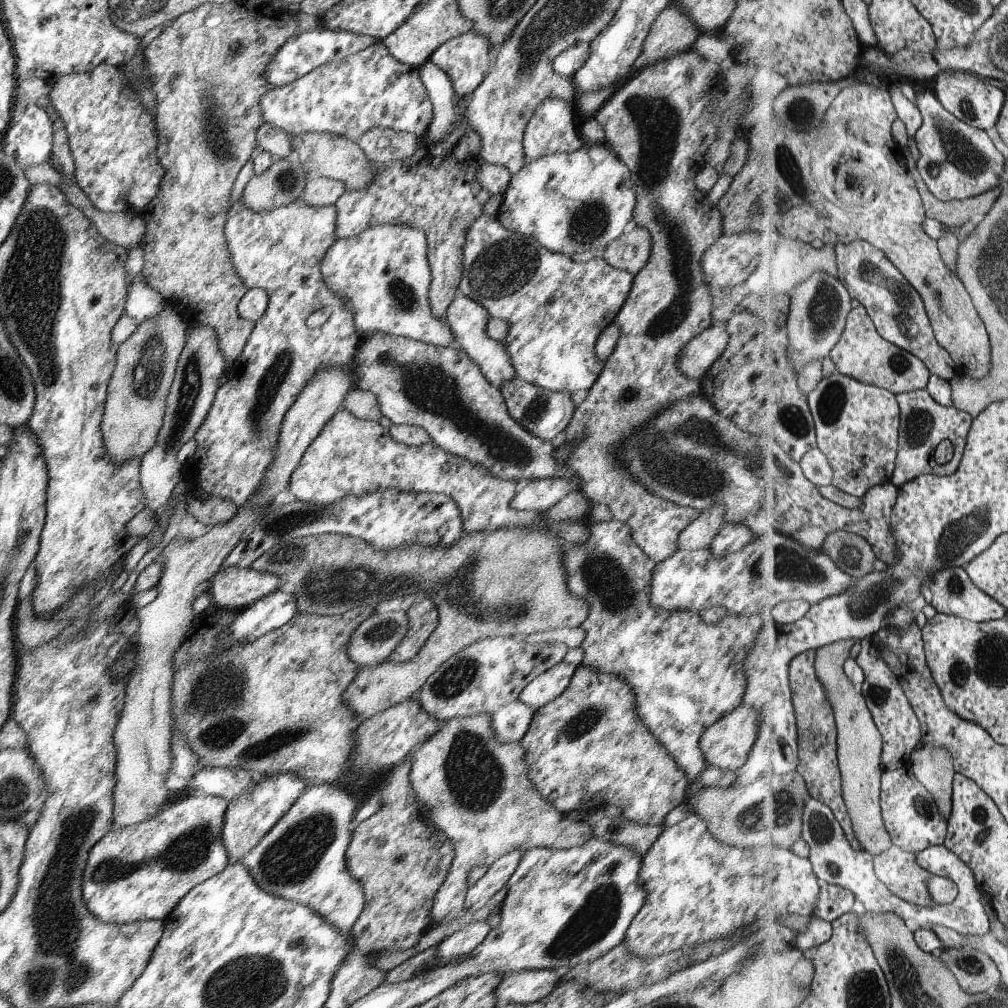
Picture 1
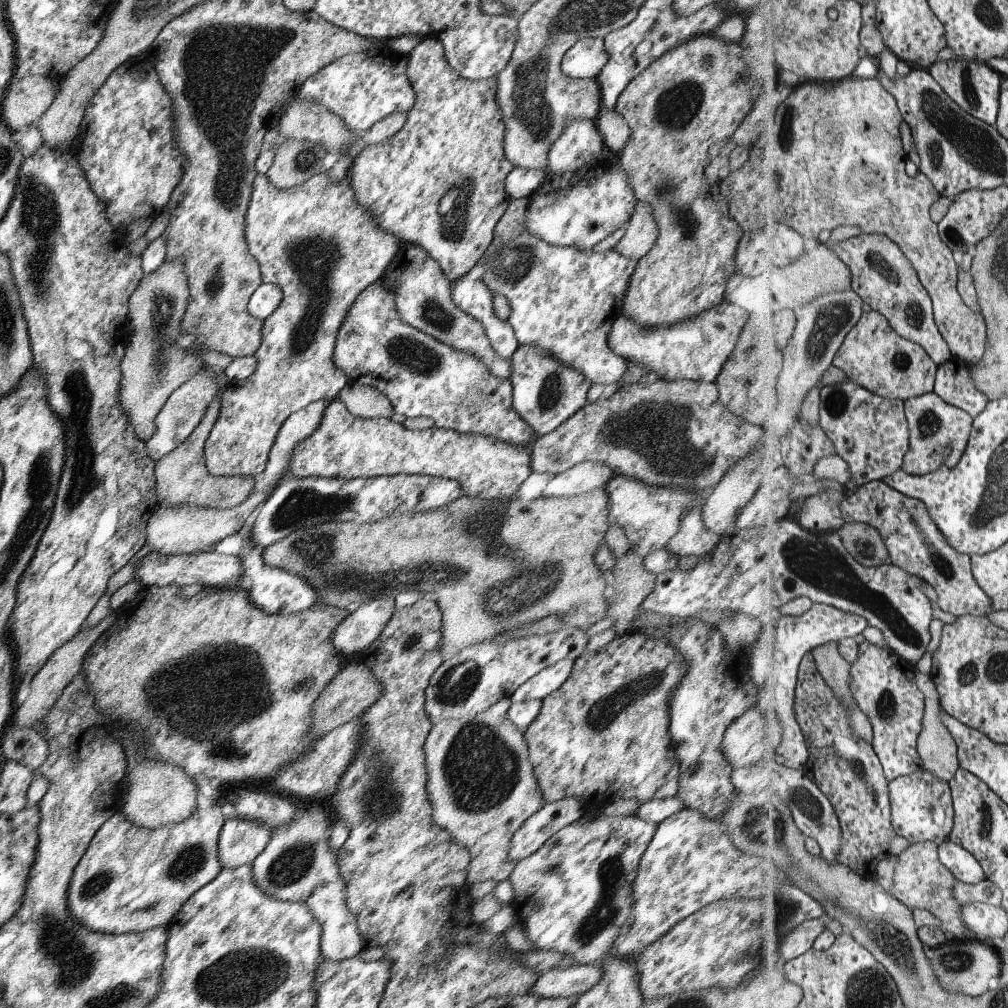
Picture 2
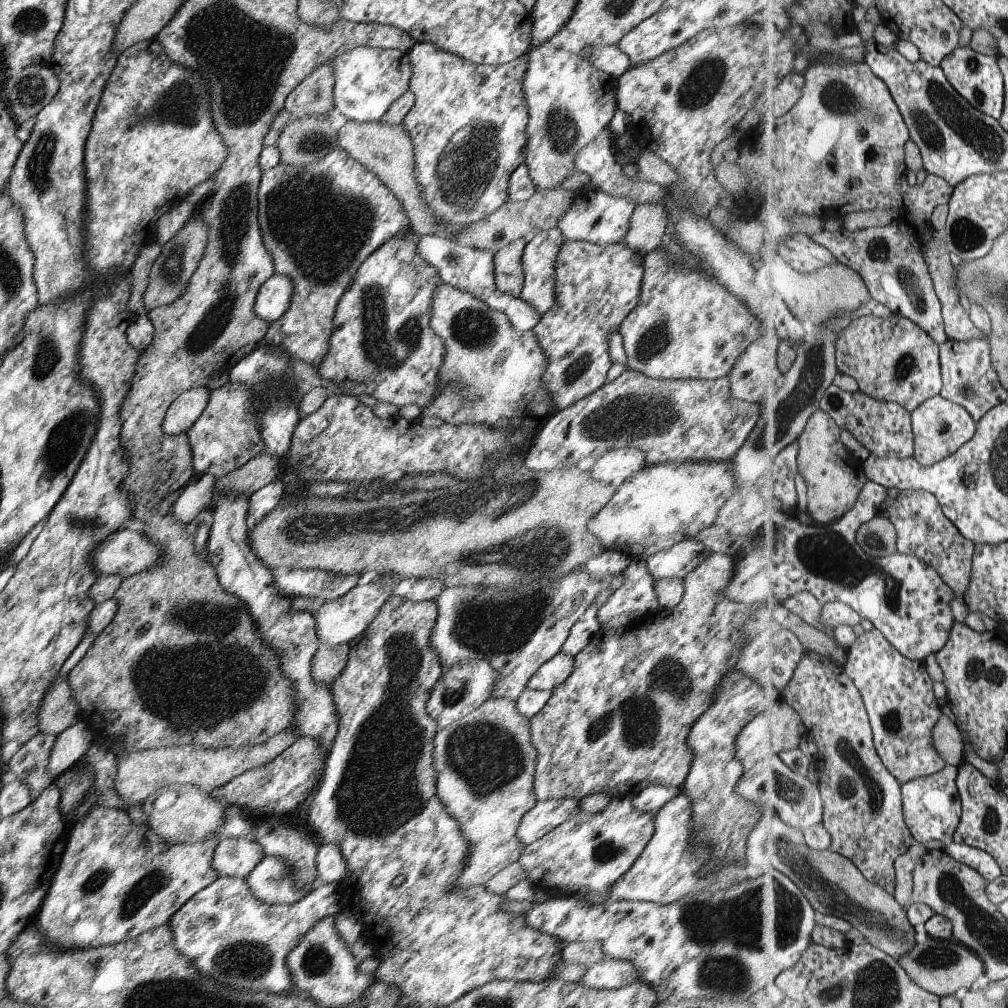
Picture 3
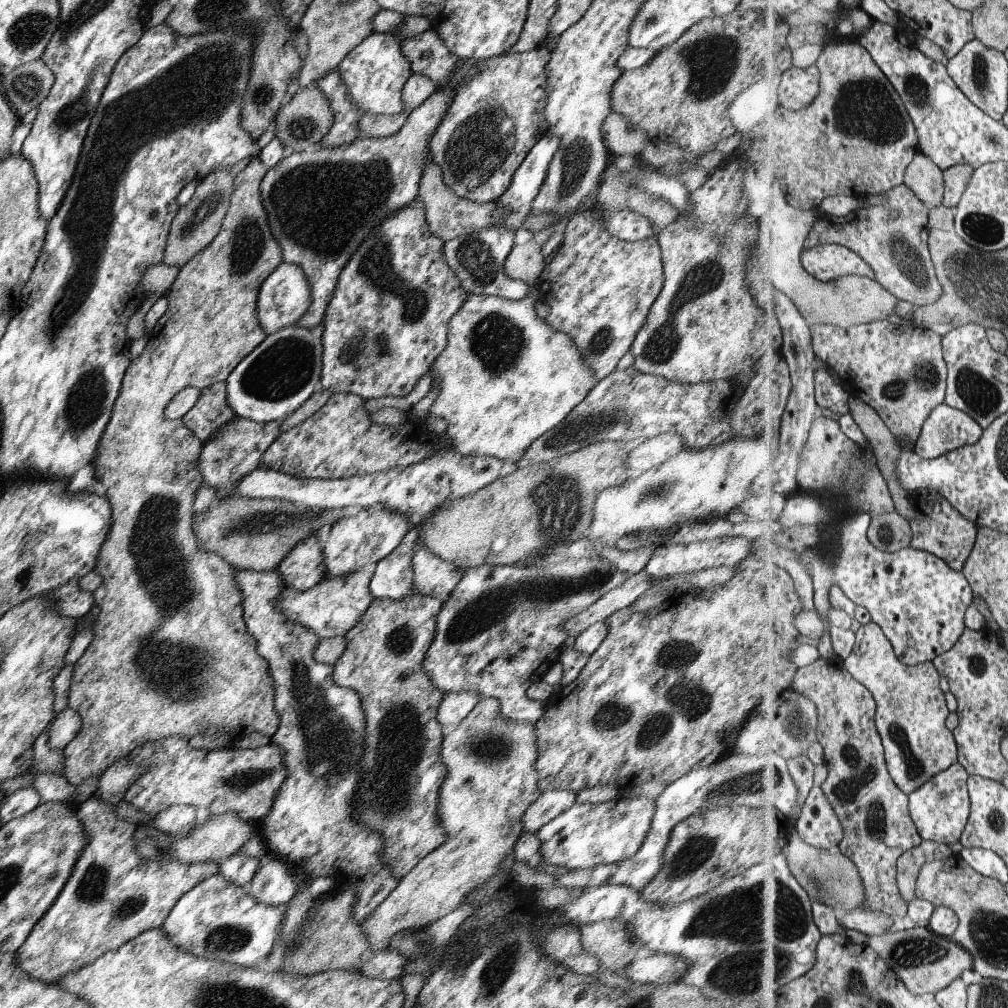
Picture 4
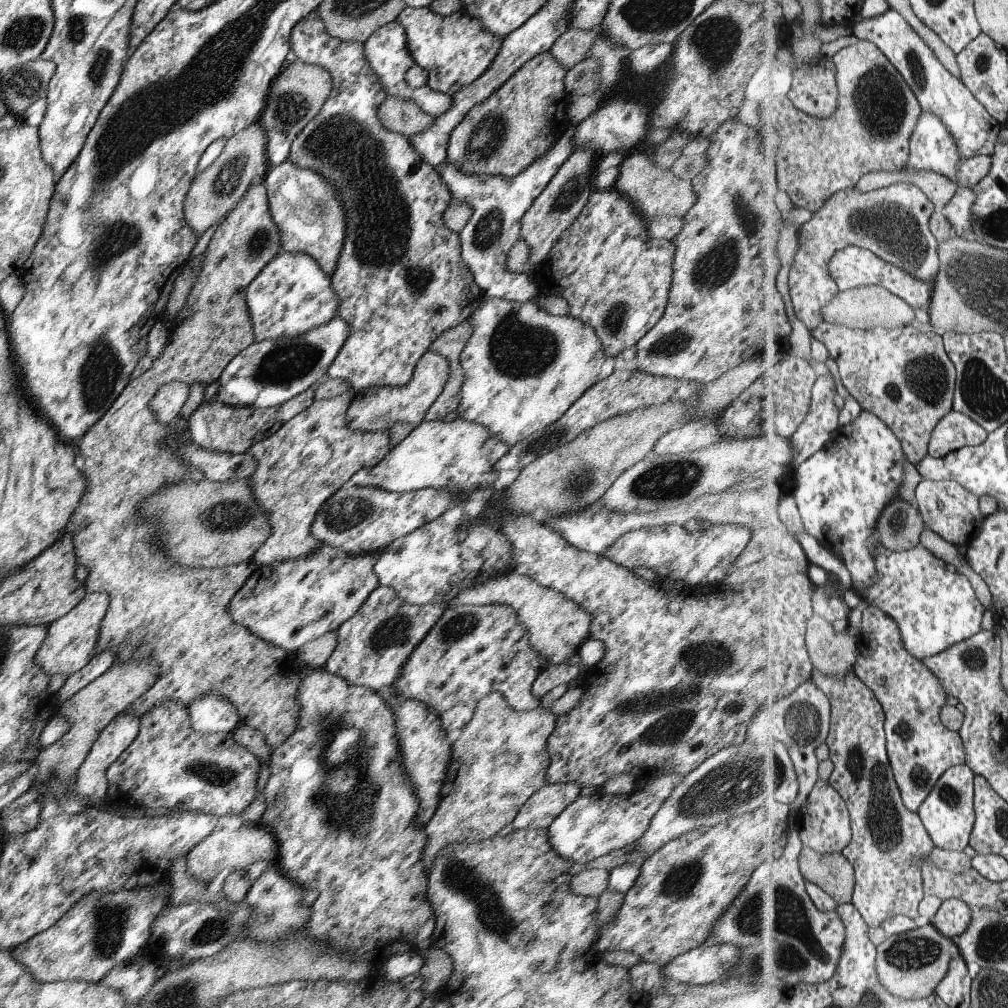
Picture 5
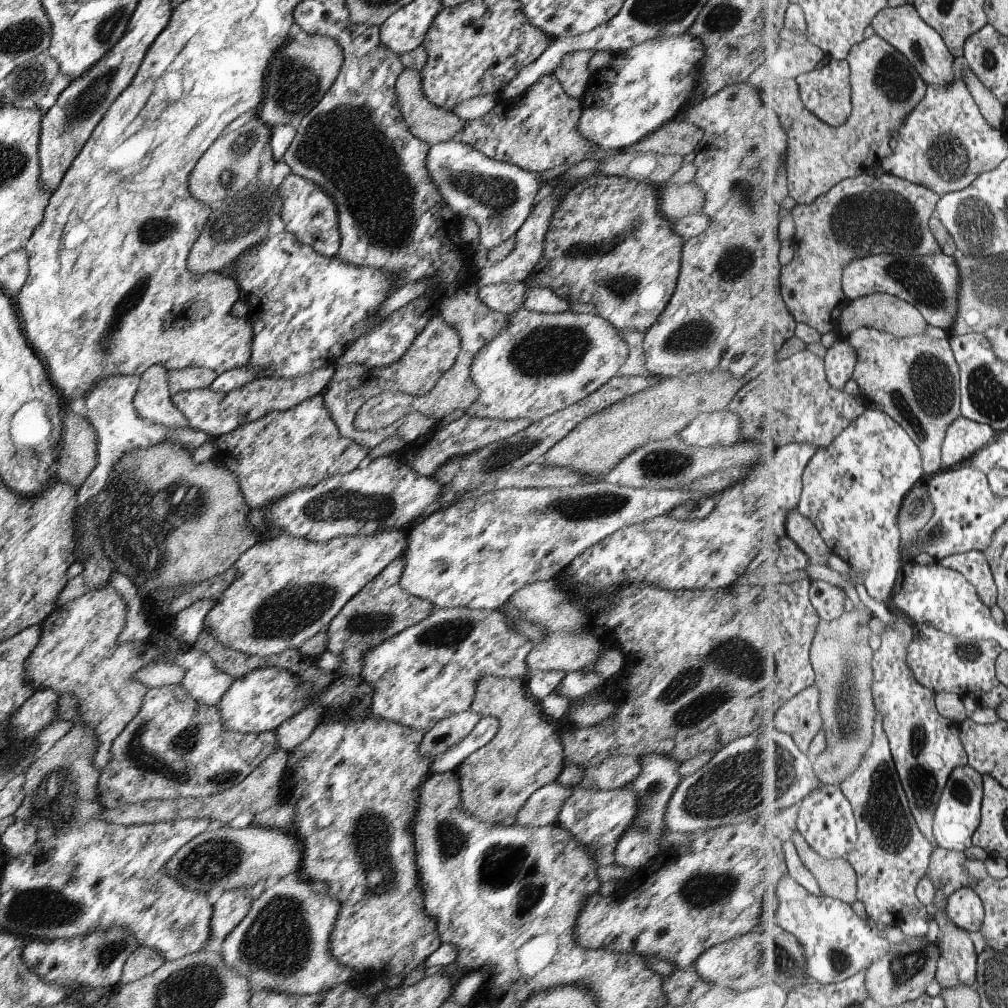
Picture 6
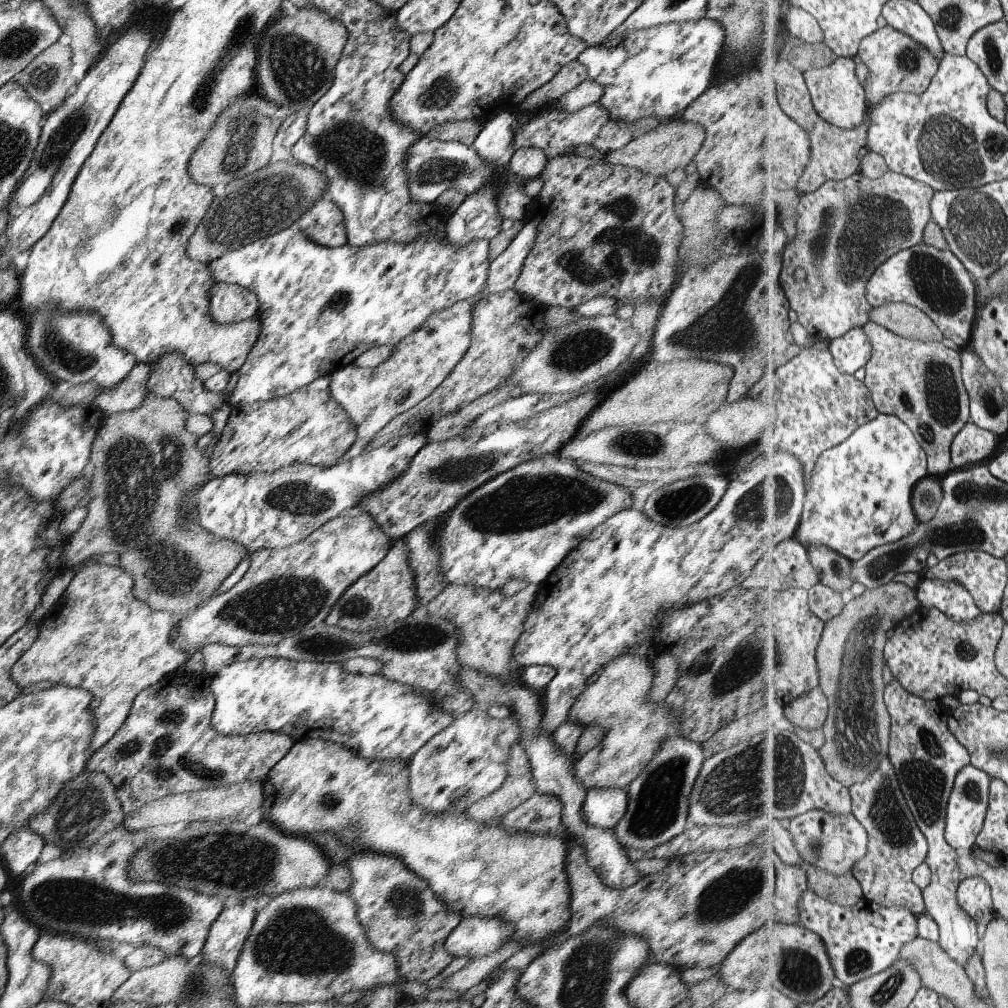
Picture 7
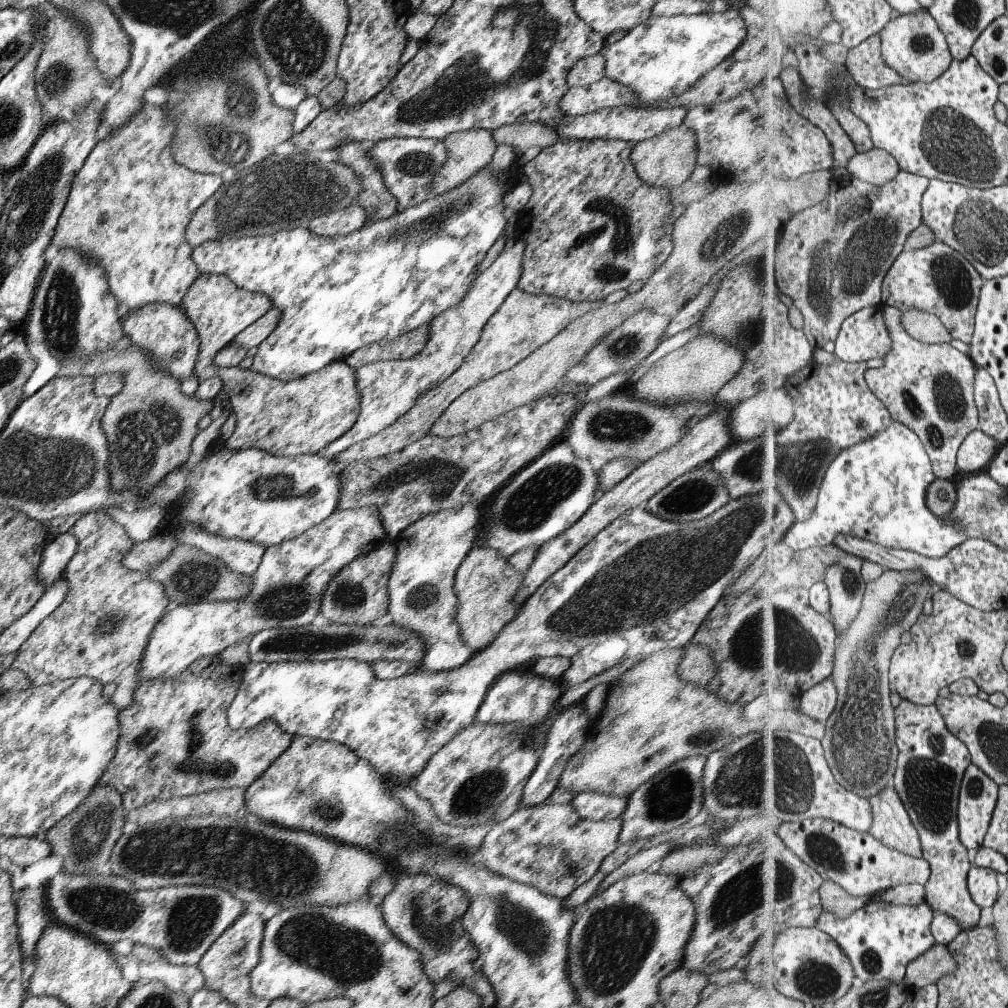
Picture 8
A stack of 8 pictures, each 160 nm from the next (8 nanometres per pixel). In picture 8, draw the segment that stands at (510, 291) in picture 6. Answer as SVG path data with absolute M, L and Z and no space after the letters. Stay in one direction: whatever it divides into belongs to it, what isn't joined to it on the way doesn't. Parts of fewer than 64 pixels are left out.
M487 165L446 193L427 196L418 205L399 208L392 216L365 223L361 228L343 236L324 237L313 234L307 227L295 227L286 231L275 231L268 235L251 234L242 237L206 240L192 250L192 259L199 273L225 275L240 289L269 297L272 307L280 310L277 326L265 340L257 345L257 352L253 355L253 361L249 368L254 373L261 373L266 377L276 378L278 381L291 381L315 372L333 361L344 360L348 354L362 346L391 341L392 338L397 338L397 335L405 334L423 323L431 322L440 312L450 309L462 301L466 290L471 286L471 281L477 276L477 265L507 226L508 215L506 215L506 208L501 201L506 194L506 184L501 179L492 177L491 174L492 170Z

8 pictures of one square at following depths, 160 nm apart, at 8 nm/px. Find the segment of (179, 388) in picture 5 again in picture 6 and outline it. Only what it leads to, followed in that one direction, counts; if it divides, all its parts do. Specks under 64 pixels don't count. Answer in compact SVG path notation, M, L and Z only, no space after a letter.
M160 364L151 365L139 376L135 394L132 398L132 408L136 410L137 416L172 429L189 428L182 412L170 399L168 387L168 372Z

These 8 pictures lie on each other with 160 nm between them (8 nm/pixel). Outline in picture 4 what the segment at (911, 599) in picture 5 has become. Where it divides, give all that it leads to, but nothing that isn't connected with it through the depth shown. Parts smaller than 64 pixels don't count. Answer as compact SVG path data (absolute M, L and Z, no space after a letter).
M861 513L853 516L851 518L846 518L845 520L840 520L837 523L838 531L840 532L840 537L838 538L838 542L835 545L829 547L828 545L823 545L821 542L819 545L812 547L811 549L807 549L800 553L800 557L802 561L810 568L811 576L814 580L815 587L815 604L817 604L817 610L819 610L819 616L821 616L821 610L825 608L825 610L830 610L830 594L833 588L841 587L844 590L844 593L851 599L855 604L864 606L866 610L870 613L871 620L875 621L881 628L884 630L884 633L888 635L889 640L892 642L894 649L896 650L897 656L900 658L901 662L909 666L915 666L918 664L923 664L926 662L931 662L935 660L936 656L942 655L946 653L948 650L951 650L953 646L960 641L961 635L967 629L965 626L965 612L967 612L967 608L974 603L974 590L972 587L972 583L965 576L963 571L956 571L952 569L952 566L949 566L948 562L945 562L944 558L939 558L936 554L930 553L929 551L923 549L916 549L912 546L901 549L900 551L894 553L888 553L880 548L877 548L869 538L868 529L869 524L872 520L872 515L870 513Z

